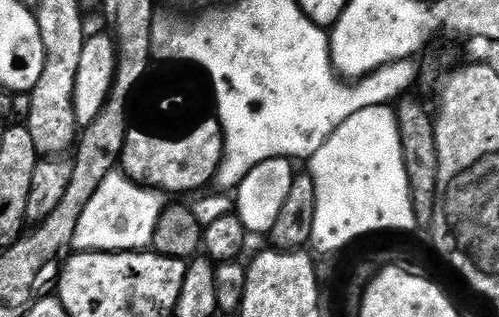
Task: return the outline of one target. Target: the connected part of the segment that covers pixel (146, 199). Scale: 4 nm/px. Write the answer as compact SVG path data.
M113 171L87 202L75 230L75 250L145 250L155 242L158 221L163 211L159 192L127 179L123 172Z

